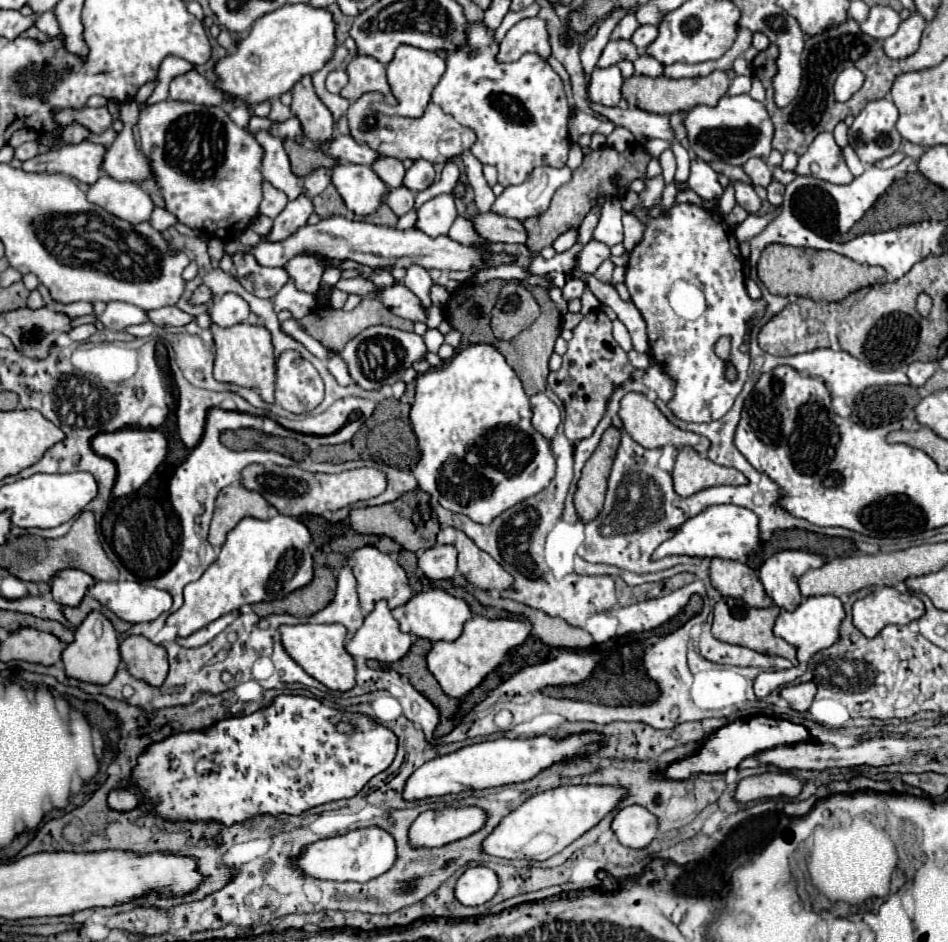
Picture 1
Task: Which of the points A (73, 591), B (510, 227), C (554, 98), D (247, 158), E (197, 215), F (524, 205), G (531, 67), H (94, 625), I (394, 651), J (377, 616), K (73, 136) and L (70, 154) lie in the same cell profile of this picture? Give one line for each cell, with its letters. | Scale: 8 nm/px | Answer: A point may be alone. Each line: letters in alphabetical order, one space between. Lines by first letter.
A
B
C G
D E
F
H
I J
K
L

